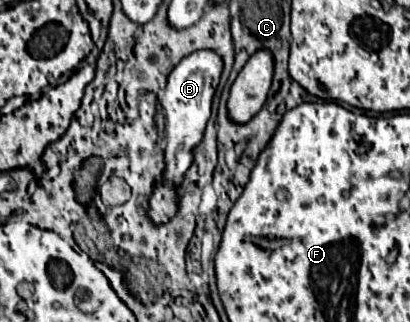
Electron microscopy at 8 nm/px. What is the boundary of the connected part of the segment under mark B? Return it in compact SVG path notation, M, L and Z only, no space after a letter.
M197 50L185 56L167 78L167 88L161 100L161 106L167 118L167 146L165 146L167 168L165 168L165 182L161 186L155 186L151 200L149 200L153 222L167 222L177 212L173 186L181 182L181 174L185 174L185 170L191 166L191 160L193 160L191 150L203 138L205 124L211 116L211 100L217 90L221 72L223 72L223 58L217 52Z

